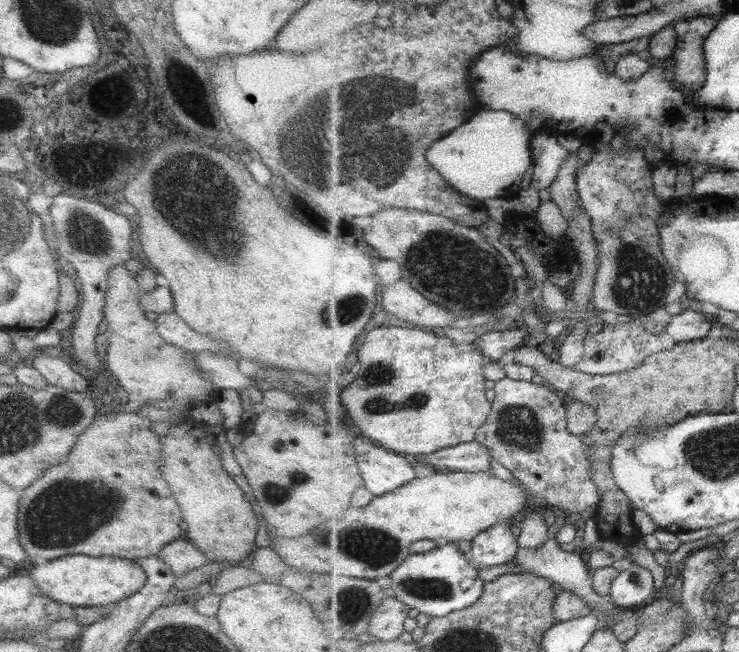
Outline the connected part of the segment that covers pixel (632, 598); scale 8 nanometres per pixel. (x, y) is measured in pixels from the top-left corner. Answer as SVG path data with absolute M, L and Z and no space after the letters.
M633 563L612 584L612 600L621 608L650 600L655 594L655 578L651 570Z

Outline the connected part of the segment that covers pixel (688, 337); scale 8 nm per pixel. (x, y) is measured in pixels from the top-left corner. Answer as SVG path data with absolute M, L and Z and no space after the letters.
M683 311L672 317L663 335L668 338L670 344L707 339L709 330L713 328L712 322L713 319L705 313Z

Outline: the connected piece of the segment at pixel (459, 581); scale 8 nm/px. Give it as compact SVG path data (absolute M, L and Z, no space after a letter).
M441 543L431 552L412 553L397 571L389 576L391 583L388 593L423 614L444 617L472 607L483 596L485 582L479 579L479 568L473 564L469 555L461 553L455 544Z

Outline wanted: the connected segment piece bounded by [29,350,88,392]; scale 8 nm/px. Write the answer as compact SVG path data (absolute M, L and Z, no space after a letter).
M37 350L32 353L29 361L46 382L53 386L61 387L69 392L81 392L88 386L87 375L74 372L67 365L65 357L53 357Z

